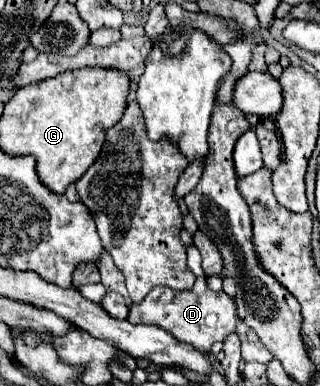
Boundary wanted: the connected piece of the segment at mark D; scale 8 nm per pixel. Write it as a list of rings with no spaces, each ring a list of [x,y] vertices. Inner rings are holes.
[[[197,278],[195,286],[185,292],[171,292],[169,288],[157,286],[147,294],[147,300],[141,304],[133,304],[129,312],[129,320],[133,324],[155,324],[175,334],[177,340],[193,344],[201,352],[209,352],[213,342],[225,340],[229,332],[235,330],[237,312],[235,302],[225,292],[209,290],[205,278]]]

